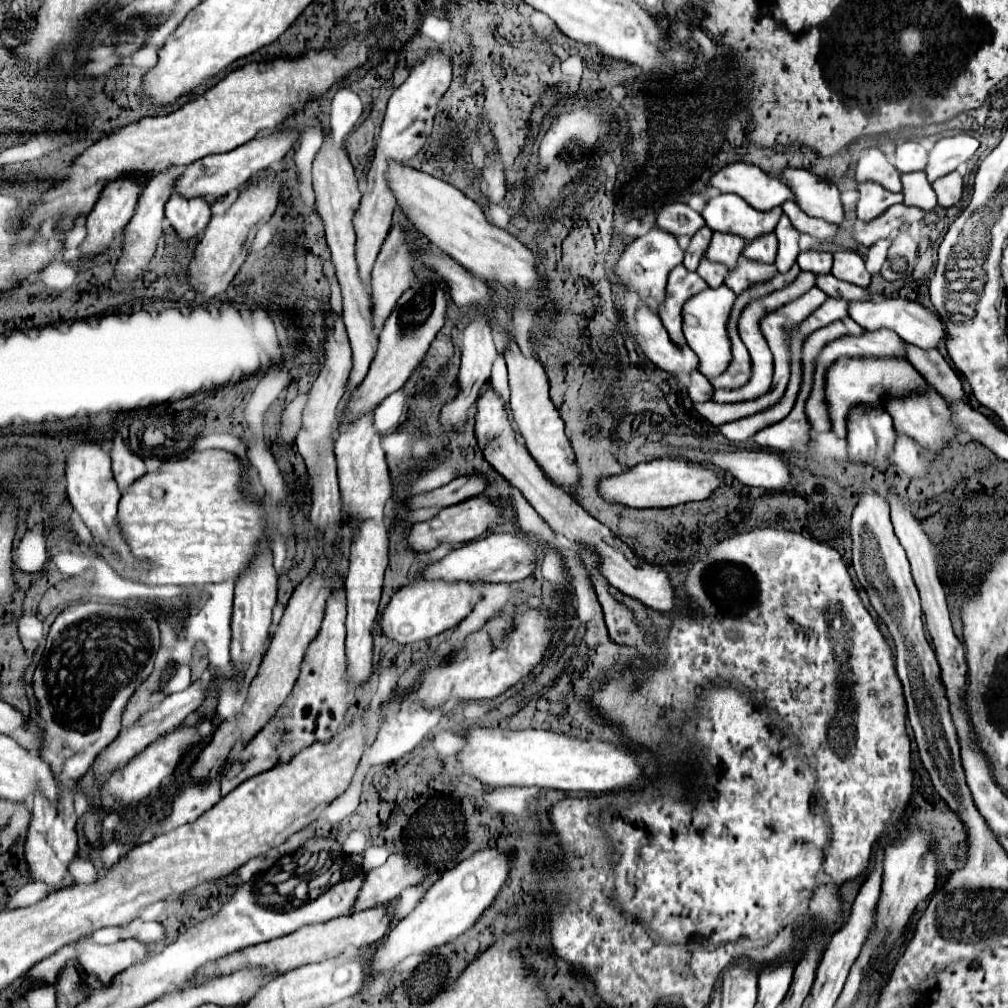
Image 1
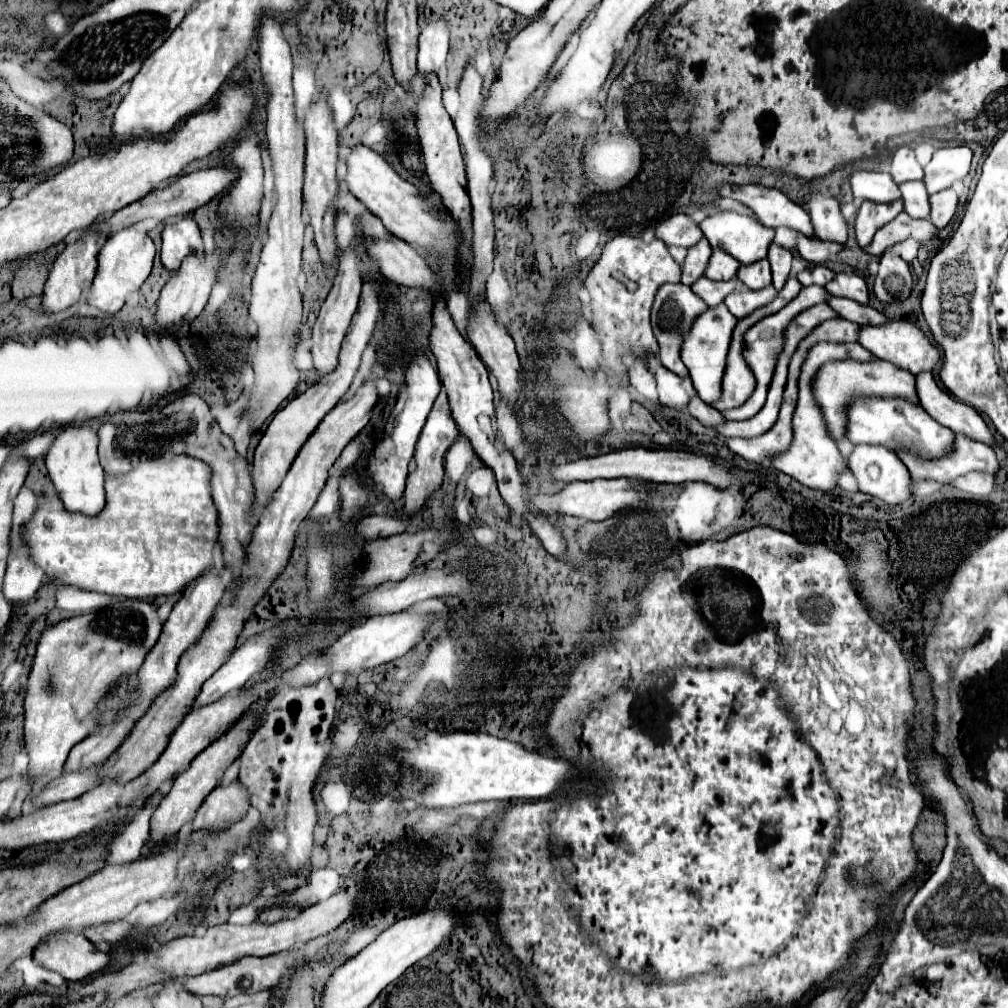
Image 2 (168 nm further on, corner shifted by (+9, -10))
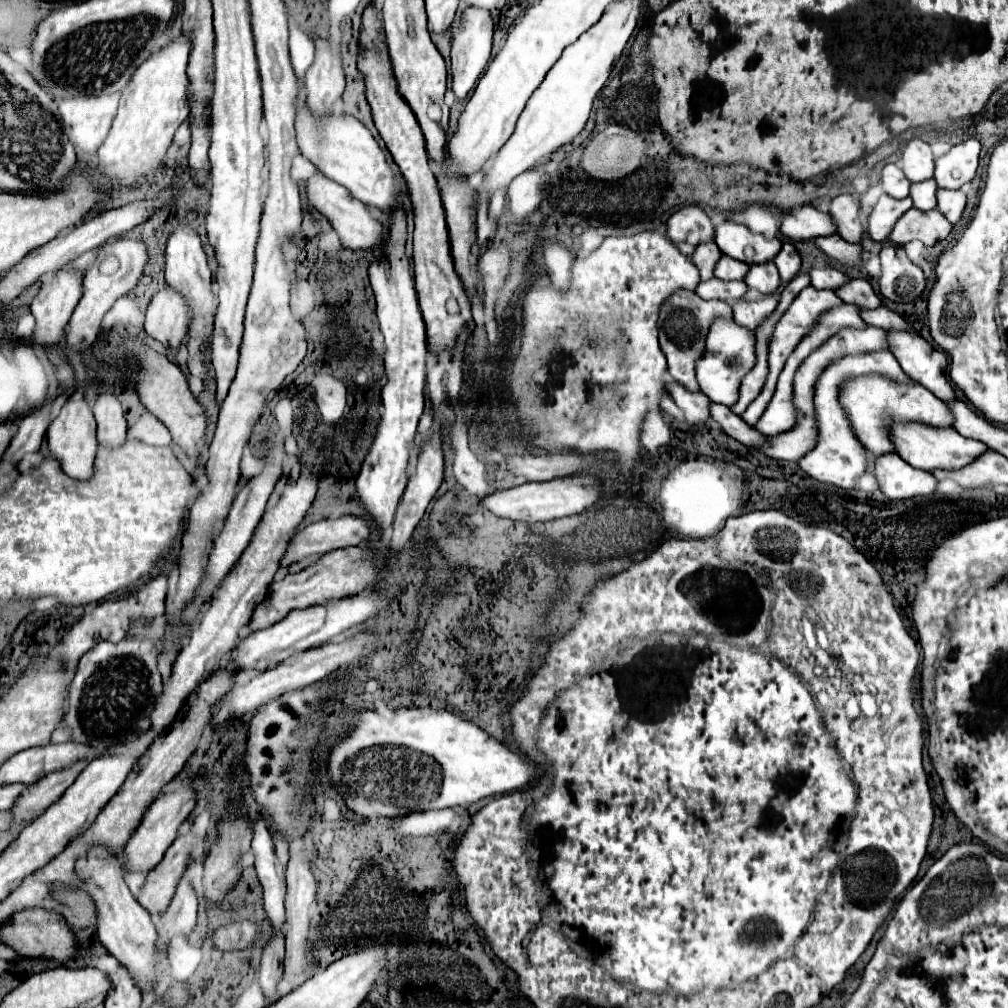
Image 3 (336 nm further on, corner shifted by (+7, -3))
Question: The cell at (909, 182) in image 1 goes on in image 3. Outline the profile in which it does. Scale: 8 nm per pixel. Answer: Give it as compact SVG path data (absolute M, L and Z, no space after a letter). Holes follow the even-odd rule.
M924 180L918 184L912 184L910 198L914 200L914 206L918 210L932 210L936 208L936 180Z

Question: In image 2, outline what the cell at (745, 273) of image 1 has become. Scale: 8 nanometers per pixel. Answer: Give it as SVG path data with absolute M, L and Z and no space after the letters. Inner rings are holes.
M768 285L760 291L752 291L752 289L734 291L732 295L728 295L724 299L724 303L730 309L730 313L740 319L740 317L752 313L756 307L762 307L764 303L770 303L774 297L776 297L776 289L772 285Z

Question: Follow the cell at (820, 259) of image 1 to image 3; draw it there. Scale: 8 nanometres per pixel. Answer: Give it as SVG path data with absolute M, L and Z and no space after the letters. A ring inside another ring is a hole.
M812 268L810 278L812 286L818 290L836 290L848 280L848 276L836 268Z

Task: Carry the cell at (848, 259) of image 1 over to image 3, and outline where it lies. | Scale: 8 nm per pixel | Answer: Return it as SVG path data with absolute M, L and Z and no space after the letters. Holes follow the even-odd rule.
M854 278L848 284L844 284L842 288L836 290L838 298L846 304L854 304L858 308L878 308L880 306L880 298L876 296L876 292L872 290L870 282L864 278Z

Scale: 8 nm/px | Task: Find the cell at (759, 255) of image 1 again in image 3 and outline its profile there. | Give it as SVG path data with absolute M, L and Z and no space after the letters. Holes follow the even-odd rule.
M772 262L770 264L754 264L754 266L750 266L750 272L746 274L744 282L762 294L776 292L776 288L780 286L778 268Z

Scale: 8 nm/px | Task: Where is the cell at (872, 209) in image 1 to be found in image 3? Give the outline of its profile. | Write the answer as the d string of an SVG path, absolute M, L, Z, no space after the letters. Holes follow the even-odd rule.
M884 194L878 200L878 204L872 208L872 214L870 214L870 226L868 226L870 238L876 242L886 242L894 224L898 222L898 218L910 208L912 208L910 198L896 200L896 198L890 198Z

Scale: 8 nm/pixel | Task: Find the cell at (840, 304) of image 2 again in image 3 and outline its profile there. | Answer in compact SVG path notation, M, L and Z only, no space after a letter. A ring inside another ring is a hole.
M880 306L880 308L874 308L874 310L860 310L860 316L868 326L876 326L876 328L882 328L886 332L890 332L890 330L916 332L902 316L898 316L896 312L888 310L886 306Z

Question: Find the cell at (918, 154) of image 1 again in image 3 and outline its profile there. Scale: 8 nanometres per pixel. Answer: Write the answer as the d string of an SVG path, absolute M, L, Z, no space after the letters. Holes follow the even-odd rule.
M914 138L906 144L900 166L910 182L922 182L934 176L934 154L930 150L930 144L922 142L920 138Z

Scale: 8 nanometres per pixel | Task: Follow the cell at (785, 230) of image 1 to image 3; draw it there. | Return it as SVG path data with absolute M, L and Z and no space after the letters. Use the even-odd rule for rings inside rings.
M784 242L780 254L774 258L774 264L776 264L778 272L780 272L782 282L790 282L790 280L800 272L802 258L800 258L800 254L796 252L796 248L794 248L792 242Z

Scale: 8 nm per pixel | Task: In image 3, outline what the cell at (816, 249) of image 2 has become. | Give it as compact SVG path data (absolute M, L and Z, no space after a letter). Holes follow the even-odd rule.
M832 234L832 236L824 236L824 238L816 238L814 240L816 246L826 252L830 258L838 260L840 264L844 266L858 266L860 262L860 254L862 254L862 246L860 244L850 244L846 240L842 240L838 234Z

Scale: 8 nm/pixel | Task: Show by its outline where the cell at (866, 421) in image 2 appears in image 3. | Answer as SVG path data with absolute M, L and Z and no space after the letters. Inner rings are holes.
M894 424L894 428L890 428L890 434L896 444L898 456L906 460L910 466L928 472L964 468L966 464L974 462L982 452L988 450L984 442L964 438L954 428L932 428L926 424Z

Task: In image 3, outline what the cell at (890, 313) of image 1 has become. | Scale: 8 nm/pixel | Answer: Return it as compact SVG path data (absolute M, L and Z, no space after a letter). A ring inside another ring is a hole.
M888 332L888 344L890 352L912 380L918 380L918 384L934 392L940 400L956 400L954 388L946 380L946 352L934 348L918 334L912 336L912 332Z

